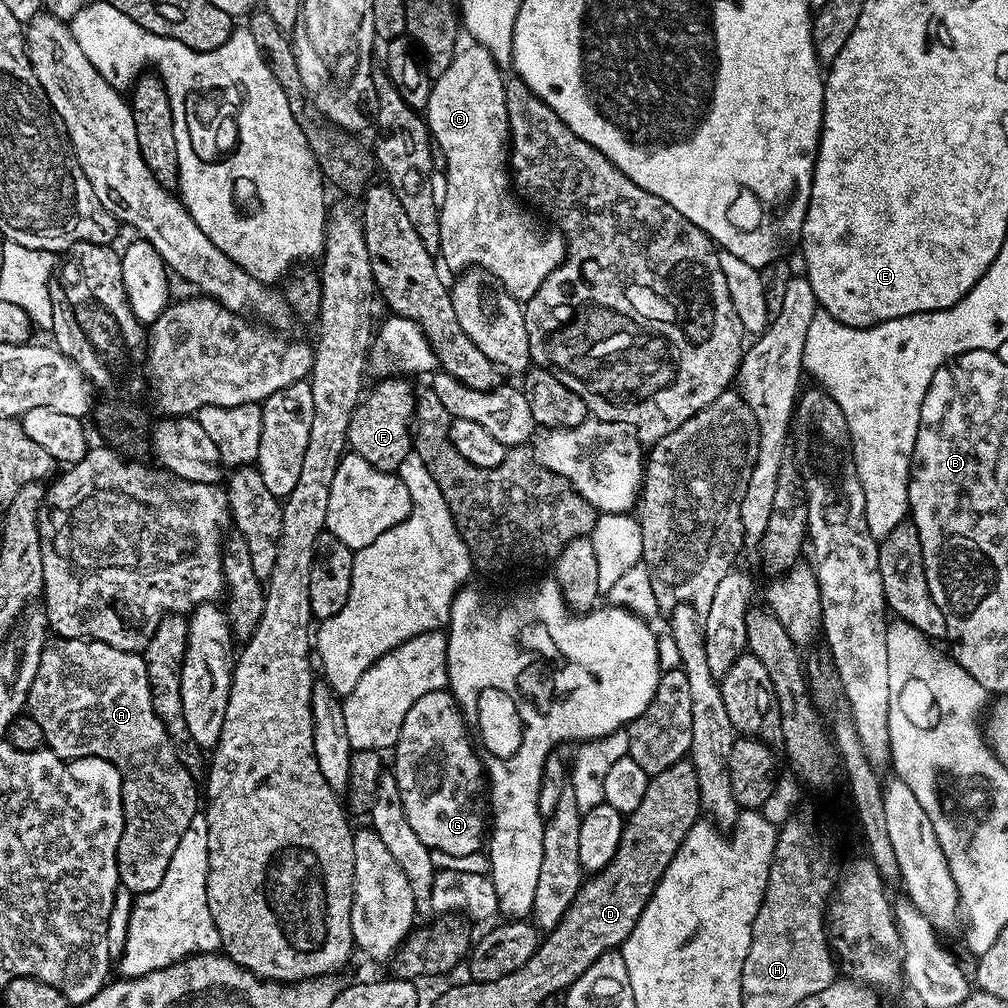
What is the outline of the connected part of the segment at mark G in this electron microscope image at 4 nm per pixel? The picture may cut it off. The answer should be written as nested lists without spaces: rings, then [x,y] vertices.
[[[451,691],[422,694],[410,706],[394,746],[394,775],[410,827],[433,853],[465,856],[485,847],[486,769],[475,751],[466,717]]]

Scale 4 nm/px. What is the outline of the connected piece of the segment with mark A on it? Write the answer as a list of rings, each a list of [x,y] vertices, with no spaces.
[[[60,638],[55,642],[57,644],[49,643],[45,647],[44,653],[40,656],[38,674],[34,674],[34,682],[28,691],[27,715],[32,716],[34,722],[38,722],[38,726],[42,726],[44,743],[54,755],[60,756],[63,760],[81,760],[87,756],[97,756],[103,760],[108,760],[120,771],[120,777],[124,780],[124,789],[122,790],[124,833],[118,842],[118,874],[120,875],[121,885],[127,888],[129,892],[133,894],[149,892],[159,886],[162,878],[166,878],[170,862],[180,848],[180,836],[186,834],[186,830],[190,826],[190,818],[194,818],[198,814],[198,808],[196,808],[196,784],[192,781],[195,780],[193,773],[188,772],[186,766],[182,766],[182,762],[178,762],[174,746],[171,740],[168,739],[166,726],[160,721],[158,714],[154,714],[152,681],[148,679],[148,664],[140,652],[118,650],[106,642],[98,642],[97,640],[66,640]]]

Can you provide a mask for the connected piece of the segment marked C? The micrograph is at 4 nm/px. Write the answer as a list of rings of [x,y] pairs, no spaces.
[[[475,42],[469,43],[469,48],[461,47],[456,55],[452,57],[450,66],[446,66],[446,74],[435,77],[432,81],[432,89],[430,90],[430,102],[426,109],[426,123],[431,139],[434,141],[435,147],[444,155],[444,165],[442,171],[446,178],[446,200],[439,206],[440,210],[440,251],[439,255],[444,256],[444,260],[450,267],[455,270],[464,270],[469,266],[475,266],[477,269],[489,272],[496,279],[496,283],[501,288],[505,288],[510,295],[521,302],[526,302],[530,298],[534,298],[534,294],[538,290],[538,286],[542,286],[542,282],[546,282],[546,278],[551,272],[564,262],[566,255],[566,245],[564,235],[560,229],[555,226],[543,228],[534,217],[533,213],[518,199],[517,193],[514,191],[512,177],[510,175],[510,137],[508,135],[508,111],[506,110],[506,94],[504,93],[505,77],[502,75],[501,69],[497,68],[494,58],[490,54],[490,50],[486,50],[481,44]]]

